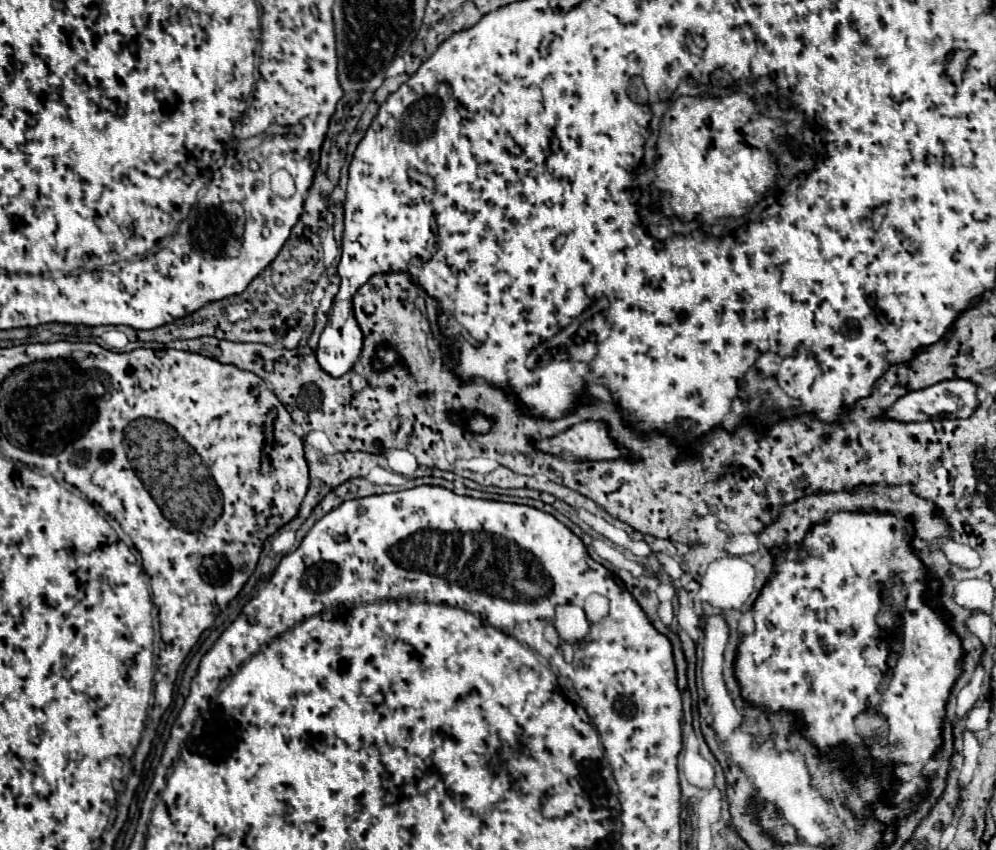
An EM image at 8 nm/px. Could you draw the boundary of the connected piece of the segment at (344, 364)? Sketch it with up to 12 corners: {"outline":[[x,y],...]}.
{"outline":[[356,318],[324,328],[318,362],[334,378],[360,358],[364,334]]}

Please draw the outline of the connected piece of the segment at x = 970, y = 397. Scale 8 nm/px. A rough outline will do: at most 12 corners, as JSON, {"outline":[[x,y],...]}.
{"outline":[[944,380],[902,396],[886,416],[902,422],[968,418],[978,386]]}

